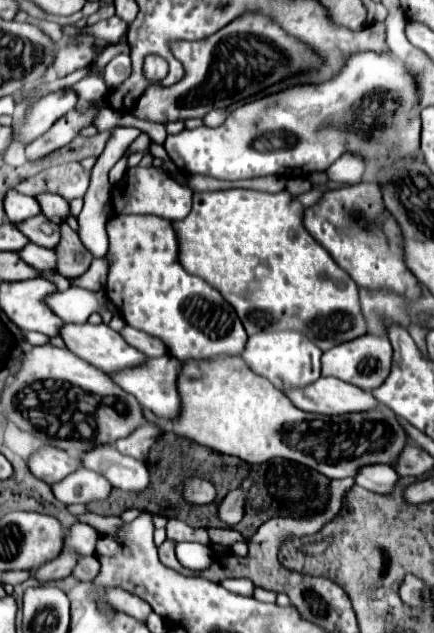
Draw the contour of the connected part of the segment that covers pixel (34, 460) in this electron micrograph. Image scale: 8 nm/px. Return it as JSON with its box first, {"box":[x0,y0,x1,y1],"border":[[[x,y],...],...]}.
{"box":[29,446,81,486],"border":[[[45,446],[41,450],[37,450],[31,458],[29,458],[29,470],[43,482],[47,482],[49,486],[61,482],[63,478],[67,478],[69,474],[73,474],[77,468],[81,468],[81,458],[77,456],[69,456],[67,452],[59,450],[59,448],[51,448]]]}

